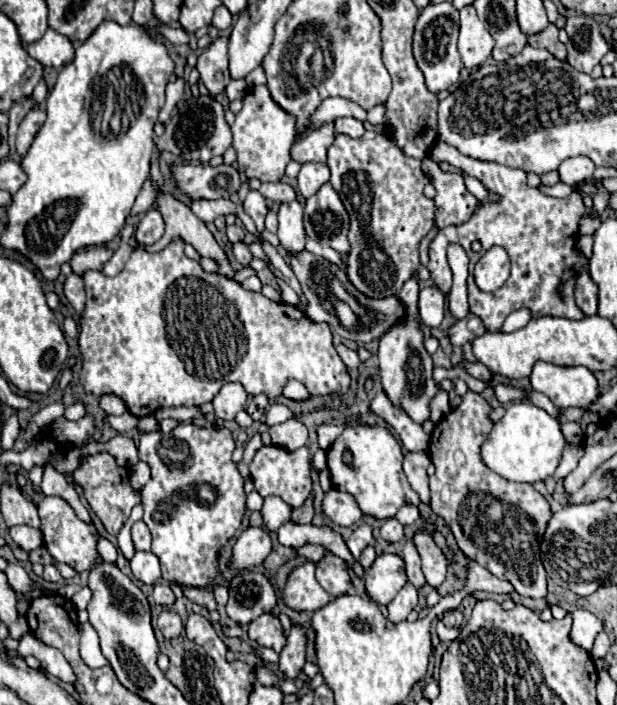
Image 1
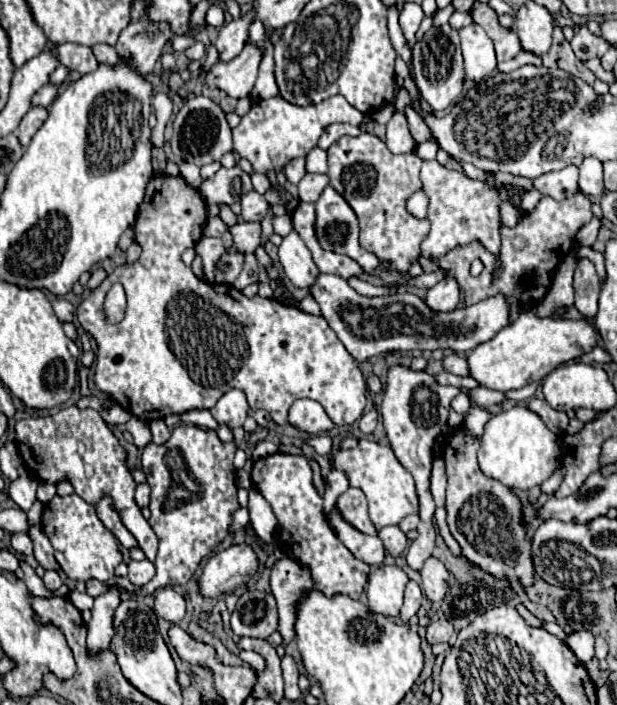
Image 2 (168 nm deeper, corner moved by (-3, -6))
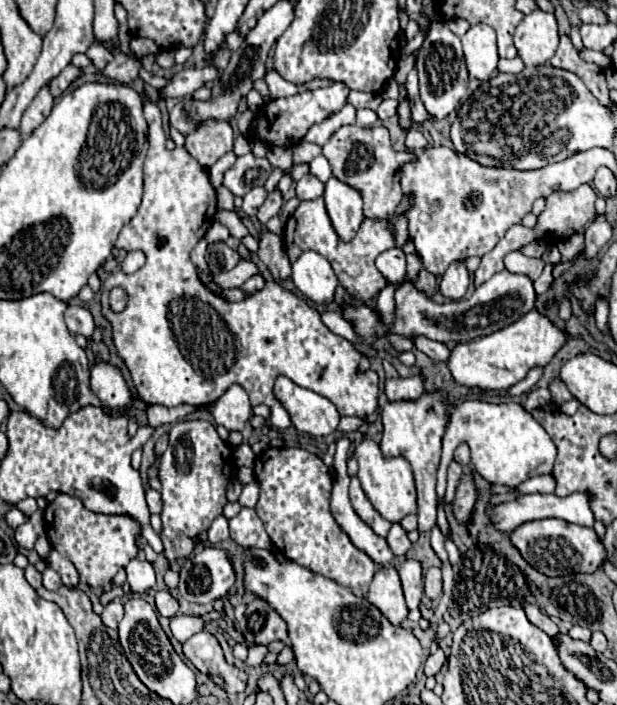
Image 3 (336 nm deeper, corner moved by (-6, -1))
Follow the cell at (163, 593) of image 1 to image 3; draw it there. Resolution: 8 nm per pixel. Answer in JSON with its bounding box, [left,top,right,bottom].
[156,590,178,618]

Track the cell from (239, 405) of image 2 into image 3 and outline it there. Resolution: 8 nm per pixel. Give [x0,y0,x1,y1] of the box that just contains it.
[212,386,252,430]

